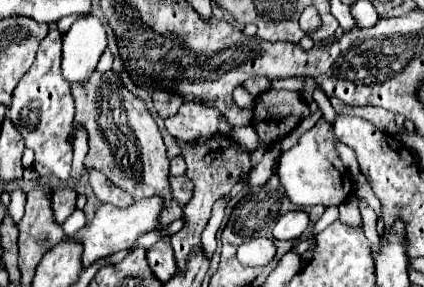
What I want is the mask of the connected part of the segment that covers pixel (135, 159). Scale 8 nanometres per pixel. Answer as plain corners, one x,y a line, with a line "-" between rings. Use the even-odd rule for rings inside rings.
97,71
93,73
93,79
89,79
89,83
85,87
71,87
71,91
75,97
75,127
83,123
89,131
89,155
85,159
85,167
93,167
93,169
101,171
113,185
127,191
135,201
161,193
165,197
165,201
169,203
169,211
165,211
165,215
161,215
163,225
169,225
171,221
181,217
183,209
171,199
169,183
165,183
165,179
169,175
169,159
167,159
165,143
163,143
163,137
161,137
161,131
159,131
155,119
151,117
151,113
145,107
145,103
139,97
131,95
123,87
123,83
119,81
117,75
99,75

